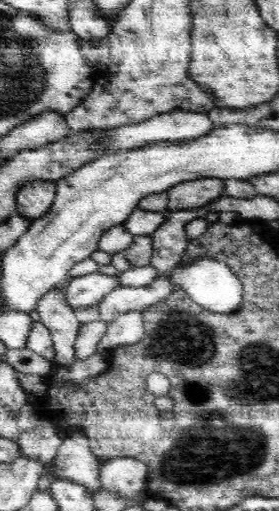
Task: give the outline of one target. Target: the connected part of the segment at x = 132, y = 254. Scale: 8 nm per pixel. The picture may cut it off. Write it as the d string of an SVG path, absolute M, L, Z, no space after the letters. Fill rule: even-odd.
M134 233L133 242L123 250L112 253L112 265L118 273L127 272L135 267L147 266L152 257L153 245L149 235Z

